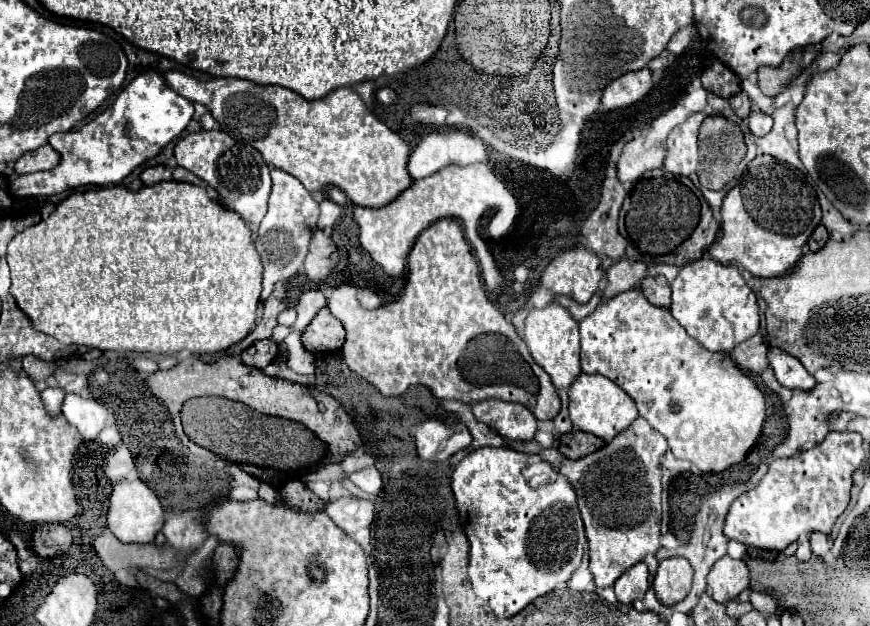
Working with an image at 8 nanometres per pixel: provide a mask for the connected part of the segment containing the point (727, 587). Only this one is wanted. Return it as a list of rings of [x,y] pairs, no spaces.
[[[723,556],[717,560],[707,576],[709,582],[709,594],[717,602],[729,602],[735,600],[743,590],[749,588],[749,568],[743,560],[733,560],[729,556]]]

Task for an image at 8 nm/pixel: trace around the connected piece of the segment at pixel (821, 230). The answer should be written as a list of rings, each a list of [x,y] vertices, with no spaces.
[[[817,226],[815,228],[815,232],[811,234],[811,238],[809,238],[809,242],[807,242],[807,246],[809,246],[809,250],[811,252],[817,252],[817,250],[821,250],[825,244],[827,244],[827,240],[829,240],[829,232],[827,232],[827,228],[825,226]]]

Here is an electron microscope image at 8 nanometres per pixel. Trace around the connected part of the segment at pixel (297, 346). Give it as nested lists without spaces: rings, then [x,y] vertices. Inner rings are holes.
[[[291,332],[285,338],[285,346],[289,352],[291,362],[287,362],[287,366],[299,374],[313,374],[315,372],[315,362],[313,356],[309,352],[305,352],[303,344],[301,344],[301,336],[297,332]]]

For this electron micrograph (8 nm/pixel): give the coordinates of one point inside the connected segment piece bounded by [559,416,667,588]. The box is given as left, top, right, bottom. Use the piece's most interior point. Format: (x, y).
(618, 488)

